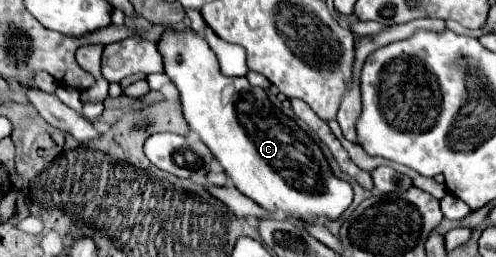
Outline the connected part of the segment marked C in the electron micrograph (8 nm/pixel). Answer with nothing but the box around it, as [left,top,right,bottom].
[160,28,354,222]

